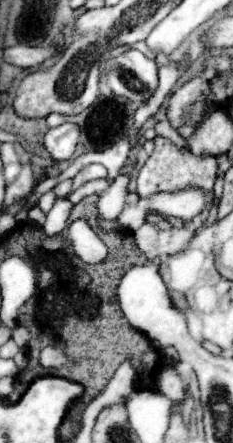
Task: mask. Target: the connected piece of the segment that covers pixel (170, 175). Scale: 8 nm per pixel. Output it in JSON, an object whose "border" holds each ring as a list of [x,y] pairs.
{"border":[[[154,139],[156,149],[144,163],[144,167],[138,171],[138,193],[140,195],[150,195],[156,191],[176,191],[184,189],[188,185],[192,187],[202,187],[206,191],[212,191],[214,187],[214,177],[216,177],[216,159],[214,157],[196,157],[196,155],[184,155],[174,143],[168,139]]]}

